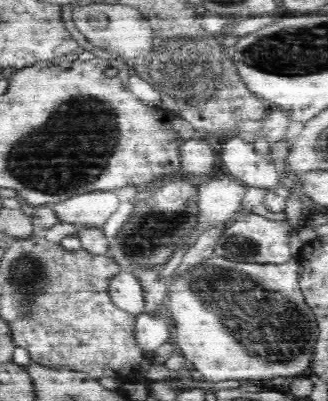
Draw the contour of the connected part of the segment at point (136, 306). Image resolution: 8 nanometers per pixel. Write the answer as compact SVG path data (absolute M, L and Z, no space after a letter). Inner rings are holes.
M122 269L107 282L108 296L115 307L135 316L146 312L145 295L139 279L129 270Z

